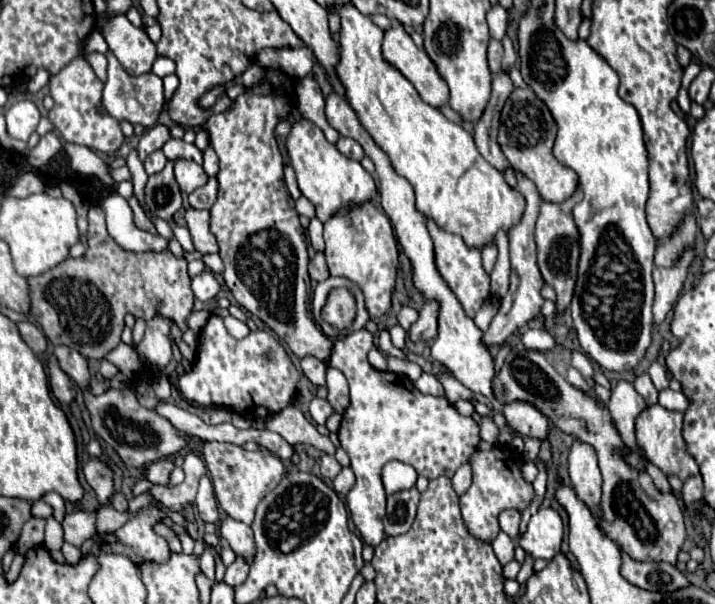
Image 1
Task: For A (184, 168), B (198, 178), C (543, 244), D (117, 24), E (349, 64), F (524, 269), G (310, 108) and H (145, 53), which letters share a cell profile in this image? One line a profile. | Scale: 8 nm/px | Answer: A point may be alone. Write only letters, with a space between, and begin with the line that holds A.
A B
C
D H
E
F
G

